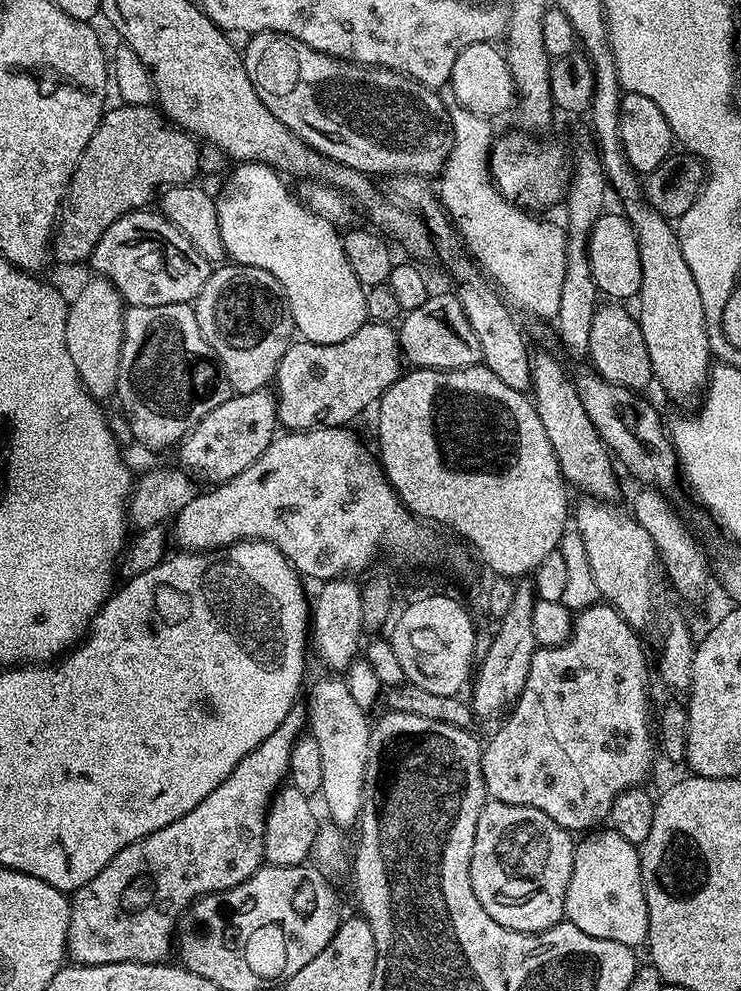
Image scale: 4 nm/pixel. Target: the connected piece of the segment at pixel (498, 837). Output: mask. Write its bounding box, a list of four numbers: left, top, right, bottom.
[470,799,575,932]

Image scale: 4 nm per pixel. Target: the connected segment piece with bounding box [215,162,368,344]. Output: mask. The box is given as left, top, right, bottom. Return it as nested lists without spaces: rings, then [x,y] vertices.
[[[240,162],[235,165],[236,169],[228,176],[228,181],[220,188],[220,196],[215,197],[216,213],[218,214],[218,230],[221,233],[228,232],[228,216],[232,220],[236,220],[236,256],[235,263],[245,264],[246,266],[258,266],[258,270],[266,270],[270,274],[274,274],[274,278],[280,283],[280,291],[284,294],[284,299],[288,302],[288,309],[292,315],[292,322],[295,331],[299,333],[303,339],[310,342],[318,342],[319,344],[330,344],[332,342],[342,342],[342,338],[350,338],[350,334],[354,334],[354,330],[358,330],[368,320],[368,311],[366,310],[366,291],[364,285],[358,282],[358,278],[354,278],[354,270],[350,270],[350,262],[346,262],[346,250],[344,249],[344,237],[338,231],[337,225],[326,219],[324,216],[318,215],[317,212],[307,208],[304,203],[294,195],[291,187],[284,185],[285,177],[281,175],[277,169],[272,168],[269,164],[257,164],[255,162]]]

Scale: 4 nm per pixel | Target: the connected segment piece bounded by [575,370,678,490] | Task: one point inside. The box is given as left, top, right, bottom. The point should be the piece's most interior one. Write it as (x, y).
(635, 434)

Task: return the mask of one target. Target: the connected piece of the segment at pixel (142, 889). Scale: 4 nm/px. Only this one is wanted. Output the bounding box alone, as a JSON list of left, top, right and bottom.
[67,702,305,964]

